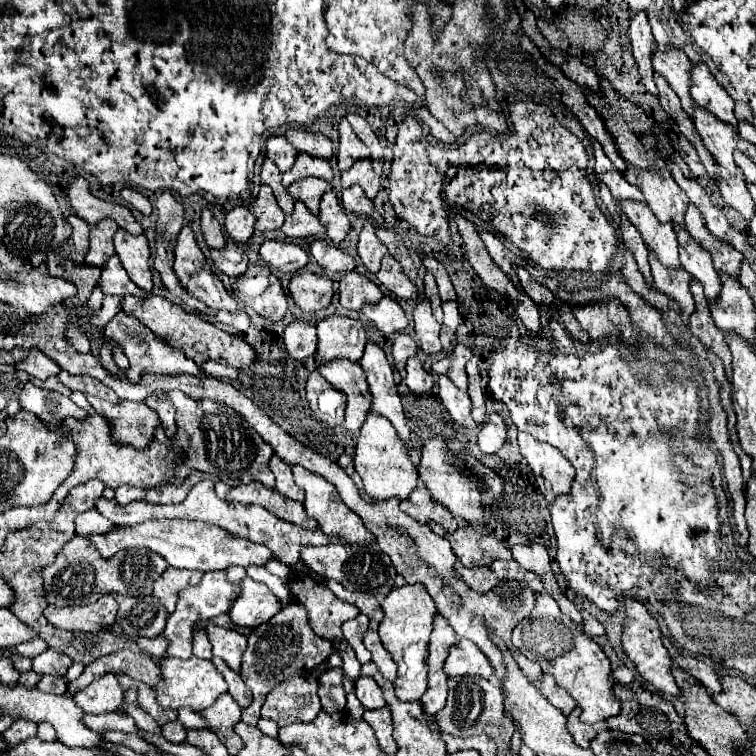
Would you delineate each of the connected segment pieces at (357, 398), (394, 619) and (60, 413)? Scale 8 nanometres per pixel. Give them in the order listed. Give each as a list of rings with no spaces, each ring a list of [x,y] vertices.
[[[336,358],[336,360],[320,364],[316,370],[332,386],[336,386],[340,392],[348,396],[346,412],[344,412],[344,428],[356,434],[372,402],[372,396],[368,392],[368,384],[364,380],[364,372],[360,364],[348,358]]]
[[[404,584],[392,588],[392,592],[382,600],[384,618],[380,622],[378,634],[384,648],[392,654],[398,664],[398,678],[394,680],[396,696],[404,702],[420,700],[428,688],[426,678],[426,654],[428,654],[428,636],[432,632],[432,618],[436,614],[434,600],[422,584]]]
[[[30,382],[22,388],[18,400],[24,410],[40,416],[40,420],[46,422],[50,428],[60,426],[66,416],[74,416],[74,418],[86,416],[86,410],[76,406],[70,398],[66,398],[58,392],[52,392],[52,390],[36,388]]]

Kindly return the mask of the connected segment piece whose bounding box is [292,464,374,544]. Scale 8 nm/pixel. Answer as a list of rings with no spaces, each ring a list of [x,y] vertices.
[[[294,464],[292,466],[292,474],[294,474],[294,480],[296,484],[306,492],[306,500],[304,500],[304,508],[308,512],[308,516],[312,516],[326,534],[330,536],[336,536],[336,538],[342,538],[346,540],[348,544],[368,544],[368,542],[374,542],[374,534],[368,532],[364,528],[364,522],[362,518],[352,512],[342,500],[340,500],[340,494],[336,492],[336,486],[332,486],[332,482],[328,482],[326,478],[314,474],[314,472],[308,472],[304,466],[300,464]]]

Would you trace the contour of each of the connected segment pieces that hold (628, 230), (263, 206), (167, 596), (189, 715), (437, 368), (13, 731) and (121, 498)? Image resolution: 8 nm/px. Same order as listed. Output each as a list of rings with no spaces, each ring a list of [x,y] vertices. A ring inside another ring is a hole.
[[[622,218],[620,230],[622,230],[622,240],[624,240],[624,244],[632,250],[632,254],[634,254],[634,258],[636,258],[636,262],[638,262],[640,272],[644,274],[646,282],[652,284],[650,266],[648,266],[648,250],[646,250],[646,246],[644,246],[644,240],[640,238],[640,232],[638,232],[626,218]]]
[[[266,184],[260,186],[260,192],[256,196],[256,200],[250,204],[250,212],[256,218],[256,230],[264,232],[264,230],[278,230],[284,224],[284,212],[282,208],[276,204],[276,198],[272,194],[272,188],[268,188]]]
[[[168,568],[168,572],[164,572],[164,576],[160,580],[156,580],[154,584],[154,598],[158,598],[166,612],[172,614],[176,600],[178,600],[178,592],[186,586],[190,586],[192,582],[200,582],[202,580],[202,572],[194,572],[194,570],[178,570],[178,568]]]
[[[180,708],[180,724],[184,728],[208,728],[204,718],[200,718],[200,714],[190,708]]]
[[[458,344],[452,352],[448,352],[442,360],[432,364],[432,370],[438,374],[446,374],[460,390],[468,388],[468,376],[466,376],[466,362],[472,358],[472,350],[464,344]]]
[[[18,720],[14,722],[8,730],[2,733],[2,737],[9,748],[12,748],[27,738],[36,736],[36,734],[37,724],[30,721]]]
[[[123,485],[115,490],[114,498],[119,504],[126,505],[134,500],[143,500],[144,490],[138,487]]]

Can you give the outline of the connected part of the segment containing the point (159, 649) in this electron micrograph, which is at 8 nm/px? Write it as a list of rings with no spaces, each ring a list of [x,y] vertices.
[[[160,634],[160,636],[154,636],[154,638],[134,638],[134,642],[138,644],[138,648],[152,656],[152,658],[164,658],[166,656],[166,650],[168,650],[168,640]]]

